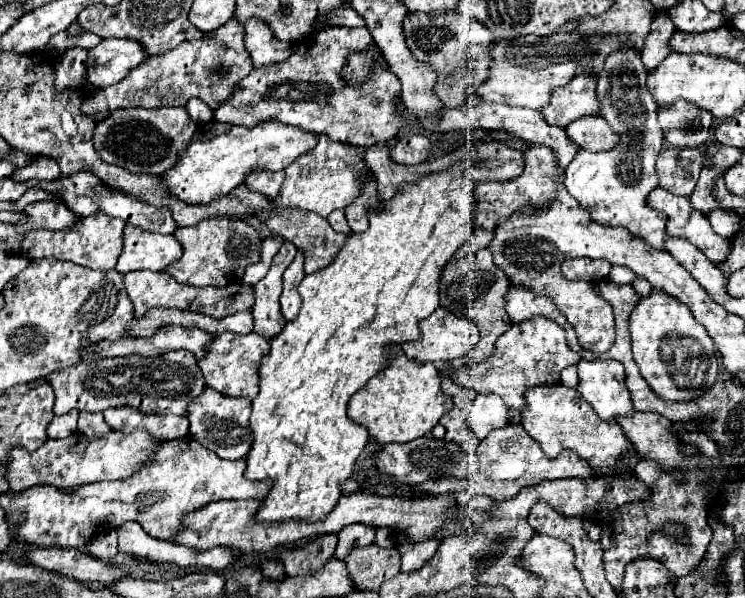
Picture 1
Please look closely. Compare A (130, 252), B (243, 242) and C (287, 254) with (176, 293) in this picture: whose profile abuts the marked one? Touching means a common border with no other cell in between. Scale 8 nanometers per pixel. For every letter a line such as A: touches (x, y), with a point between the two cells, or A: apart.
A: touches (144, 270)
B: touches (198, 285)
C: touches (254, 297)

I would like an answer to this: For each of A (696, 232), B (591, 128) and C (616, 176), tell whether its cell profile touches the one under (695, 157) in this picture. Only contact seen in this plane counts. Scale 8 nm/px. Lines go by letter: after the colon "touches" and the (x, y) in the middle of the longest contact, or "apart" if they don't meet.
A: touches (672, 193)
B: apart
C: touches (655, 168)

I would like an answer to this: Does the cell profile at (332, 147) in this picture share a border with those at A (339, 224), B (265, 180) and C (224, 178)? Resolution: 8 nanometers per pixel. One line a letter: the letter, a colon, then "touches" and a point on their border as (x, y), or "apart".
A: touches (334, 210)
B: touches (280, 187)
C: touches (303, 154)

